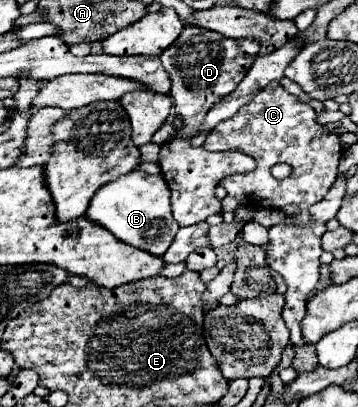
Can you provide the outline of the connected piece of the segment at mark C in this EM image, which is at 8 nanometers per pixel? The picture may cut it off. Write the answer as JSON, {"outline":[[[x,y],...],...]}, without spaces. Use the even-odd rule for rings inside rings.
{"outline":[[[279,82],[269,84],[267,88],[263,88],[249,104],[245,104],[235,116],[231,116],[229,120],[217,124],[217,128],[213,128],[203,144],[205,150],[241,150],[249,156],[253,156],[257,160],[257,168],[251,174],[245,176],[231,176],[231,178],[223,178],[219,184],[227,190],[229,196],[237,198],[243,206],[251,206],[251,208],[273,208],[273,210],[281,210],[287,214],[285,224],[289,226],[309,226],[313,222],[313,216],[309,214],[309,206],[321,202],[329,188],[335,182],[335,172],[337,172],[337,164],[341,158],[341,142],[339,142],[339,134],[335,132],[325,132],[323,126],[317,122],[317,112],[309,106],[299,102],[295,96],[291,96]],[[273,164],[291,164],[293,172],[289,178],[285,180],[277,180],[271,176],[271,166]]]}

